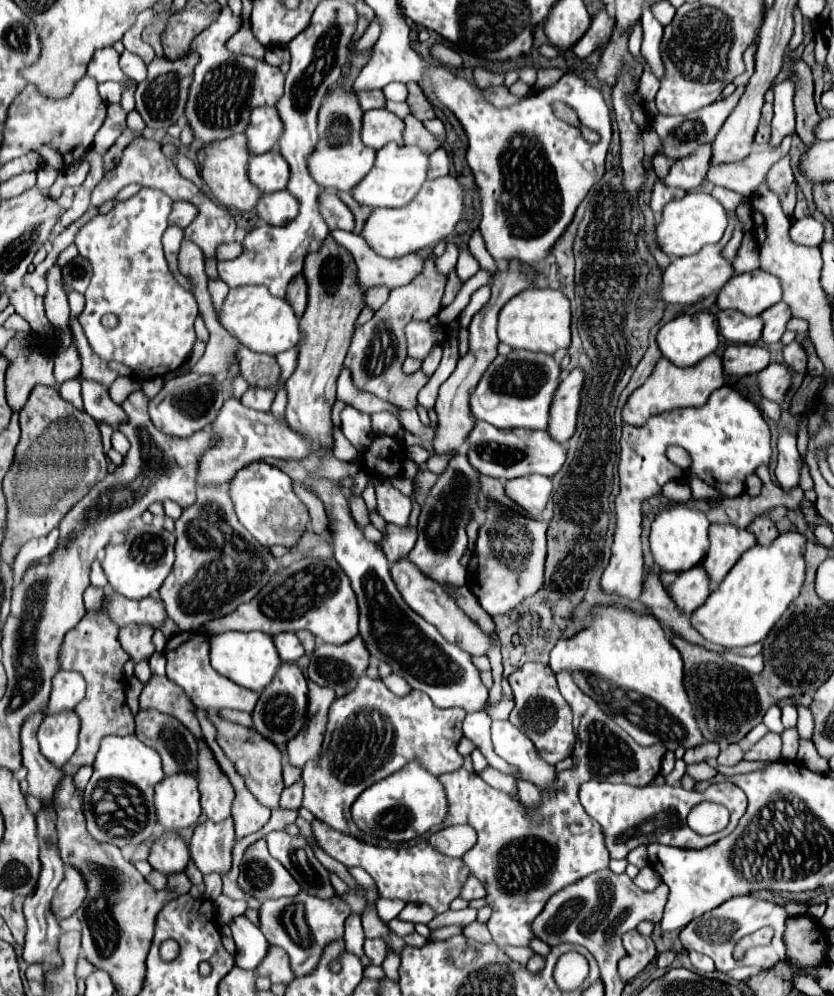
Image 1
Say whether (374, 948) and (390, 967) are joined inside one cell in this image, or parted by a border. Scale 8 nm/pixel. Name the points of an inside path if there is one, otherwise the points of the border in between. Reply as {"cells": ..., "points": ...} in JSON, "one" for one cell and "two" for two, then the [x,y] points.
{"cells":"two","points":[[382,966],[382,963],[386,958],[389,948]]}

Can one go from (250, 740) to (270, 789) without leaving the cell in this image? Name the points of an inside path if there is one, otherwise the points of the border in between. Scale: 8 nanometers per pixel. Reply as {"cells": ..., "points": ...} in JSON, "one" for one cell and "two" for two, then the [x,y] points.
{"cells":"one","points":[[266,762]]}

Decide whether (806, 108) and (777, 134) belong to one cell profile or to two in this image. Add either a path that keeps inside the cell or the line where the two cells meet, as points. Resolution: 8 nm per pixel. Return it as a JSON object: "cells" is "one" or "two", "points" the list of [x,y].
{"cells":"two","points":[[791,78],[793,78],[793,80],[795,80],[796,82],[796,90],[794,97],[794,105],[796,110],[795,132]]}

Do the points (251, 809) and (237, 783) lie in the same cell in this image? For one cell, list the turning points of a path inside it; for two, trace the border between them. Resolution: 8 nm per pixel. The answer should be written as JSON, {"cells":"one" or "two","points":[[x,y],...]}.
{"cells":"one","points":[[243,796]]}

